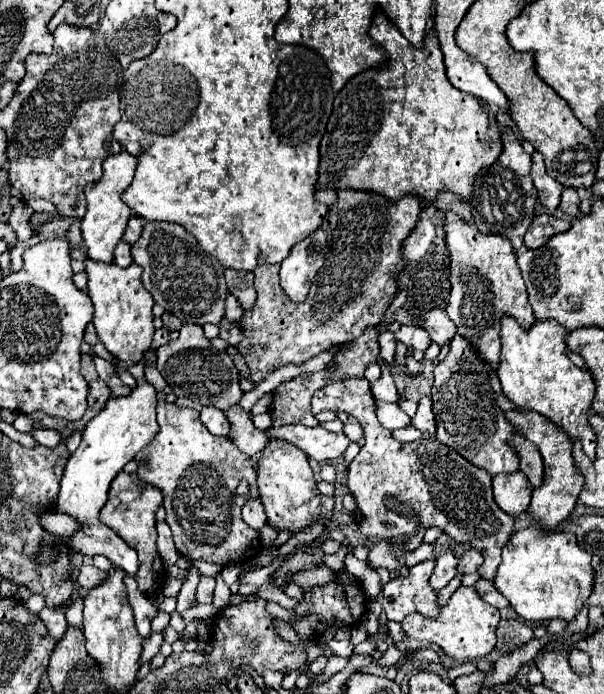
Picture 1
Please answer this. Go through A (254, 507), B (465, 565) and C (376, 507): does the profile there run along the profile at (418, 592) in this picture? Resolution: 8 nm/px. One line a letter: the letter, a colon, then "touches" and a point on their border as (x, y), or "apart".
A: apart
B: apart
C: apart

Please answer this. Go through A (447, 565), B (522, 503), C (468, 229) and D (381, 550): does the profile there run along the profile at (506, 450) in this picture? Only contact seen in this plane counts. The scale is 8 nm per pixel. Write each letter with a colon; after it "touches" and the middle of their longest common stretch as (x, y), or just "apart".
A: apart
B: touches (505, 472)
C: touches (477, 349)
D: apart

